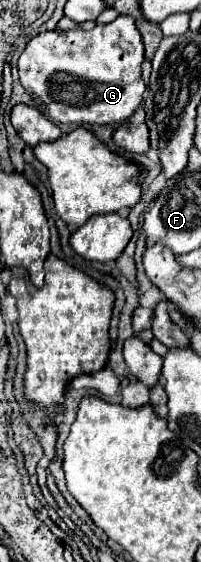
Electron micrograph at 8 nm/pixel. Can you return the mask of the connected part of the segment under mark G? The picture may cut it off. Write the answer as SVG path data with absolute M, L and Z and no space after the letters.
M132 16L94 26L90 32L42 32L18 58L20 84L42 100L46 116L56 124L122 124L142 102L146 84L140 78L144 44Z

